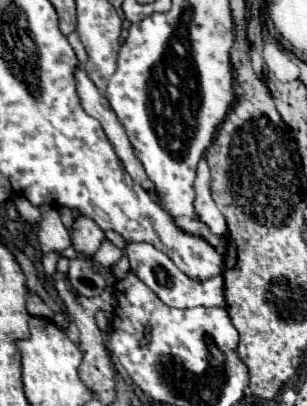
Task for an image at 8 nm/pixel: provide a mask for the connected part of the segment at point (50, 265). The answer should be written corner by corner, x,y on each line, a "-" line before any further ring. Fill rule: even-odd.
50,251
50,253
46,253
46,255
42,257
42,265
44,265
44,271
46,271
48,277
56,271
56,261
58,261
58,257
60,257
58,251

